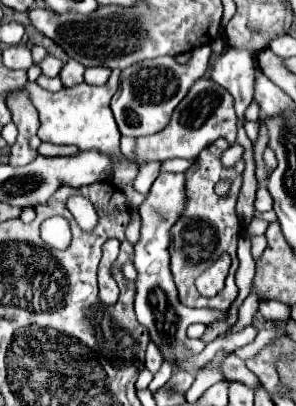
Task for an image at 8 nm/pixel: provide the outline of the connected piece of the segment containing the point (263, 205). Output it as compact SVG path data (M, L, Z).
M259 186L259 188L257 188L255 208L257 208L259 212L267 212L267 210L273 208L273 198L271 198L271 194L269 194L269 190L267 190L265 186Z

